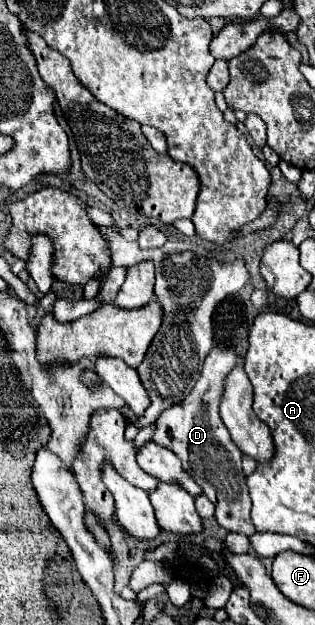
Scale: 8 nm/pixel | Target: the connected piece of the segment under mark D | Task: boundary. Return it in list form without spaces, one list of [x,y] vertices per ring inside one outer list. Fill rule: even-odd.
[[[212,348],[208,354],[200,378],[194,390],[184,398],[182,404],[170,406],[154,422],[152,442],[172,450],[180,460],[184,470],[202,486],[204,496],[216,506],[216,520],[228,532],[240,532],[246,536],[254,534],[254,524],[250,520],[250,496],[246,486],[246,474],[242,472],[242,452],[236,448],[228,430],[218,414],[218,406],[224,394],[224,376],[236,366],[238,356],[230,348]],[[236,472],[236,484],[234,484]]]

